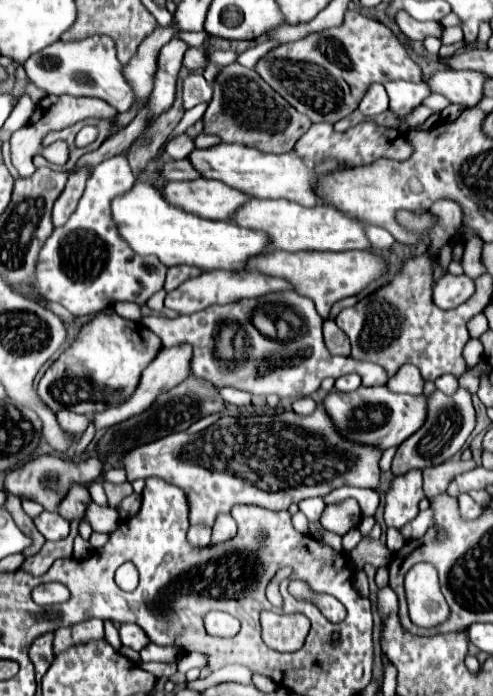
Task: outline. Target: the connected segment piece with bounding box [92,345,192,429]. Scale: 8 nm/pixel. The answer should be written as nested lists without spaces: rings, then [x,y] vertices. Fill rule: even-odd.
[[[174,345],[174,347],[162,349],[162,351],[158,353],[158,357],[144,369],[136,393],[134,393],[126,403],[122,403],[122,405],[118,405],[118,407],[110,407],[110,409],[106,409],[104,413],[94,413],[94,415],[92,415],[92,417],[94,417],[94,423],[96,423],[96,429],[104,429],[104,427],[122,423],[122,421],[126,421],[126,419],[130,419],[130,417],[136,417],[136,415],[144,413],[144,411],[152,405],[152,401],[156,401],[156,397],[158,397],[160,393],[166,393],[168,389],[180,385],[182,381],[186,381],[186,379],[190,377],[190,373],[192,373],[192,369],[190,369],[190,359],[192,359],[192,347],[190,347],[190,345]]]

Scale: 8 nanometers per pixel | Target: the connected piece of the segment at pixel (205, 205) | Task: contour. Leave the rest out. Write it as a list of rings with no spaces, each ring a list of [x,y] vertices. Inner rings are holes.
[[[194,179],[194,181],[170,181],[160,193],[172,205],[180,205],[186,213],[196,213],[204,219],[228,221],[228,217],[248,201],[248,195],[232,189],[220,181]]]

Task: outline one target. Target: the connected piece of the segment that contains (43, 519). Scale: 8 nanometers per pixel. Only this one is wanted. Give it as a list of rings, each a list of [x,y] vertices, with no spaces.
[[[50,511],[40,513],[34,519],[34,525],[46,537],[46,541],[60,541],[70,533],[70,523],[58,513],[50,513]]]

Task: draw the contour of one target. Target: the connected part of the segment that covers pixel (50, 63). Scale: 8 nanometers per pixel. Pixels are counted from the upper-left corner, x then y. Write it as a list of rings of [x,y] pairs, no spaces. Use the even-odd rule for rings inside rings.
[[[88,37],[82,41],[56,41],[54,45],[34,53],[24,63],[26,75],[32,85],[48,95],[82,95],[98,97],[118,109],[118,81],[122,77],[122,65],[116,61],[114,41],[110,37]]]

